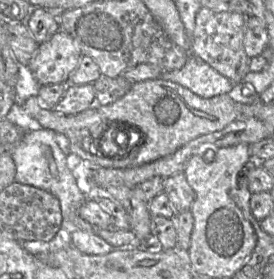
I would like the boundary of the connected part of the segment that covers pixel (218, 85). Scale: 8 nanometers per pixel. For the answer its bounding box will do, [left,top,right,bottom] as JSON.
[160,55,235,99]

